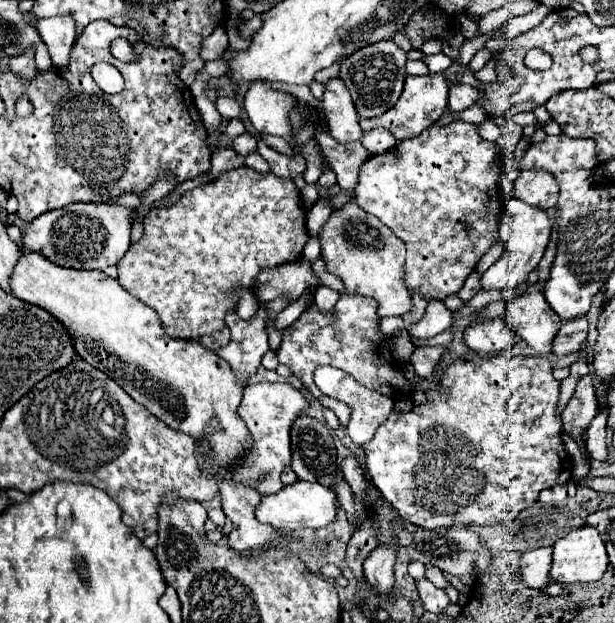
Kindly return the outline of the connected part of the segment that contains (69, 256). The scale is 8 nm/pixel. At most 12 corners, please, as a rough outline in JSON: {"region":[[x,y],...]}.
{"region":[[74,202],[44,212],[28,246],[102,270],[130,246],[132,208]]}

